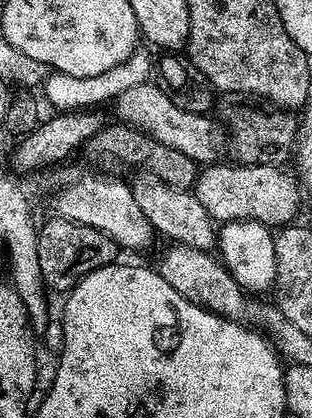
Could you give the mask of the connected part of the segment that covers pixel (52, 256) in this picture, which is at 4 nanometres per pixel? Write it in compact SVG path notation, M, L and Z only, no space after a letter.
M51 217L47 224L38 228L37 254L41 277L53 292L70 292L89 273L116 262L117 244L104 231L93 229L84 223L74 223L68 219Z

